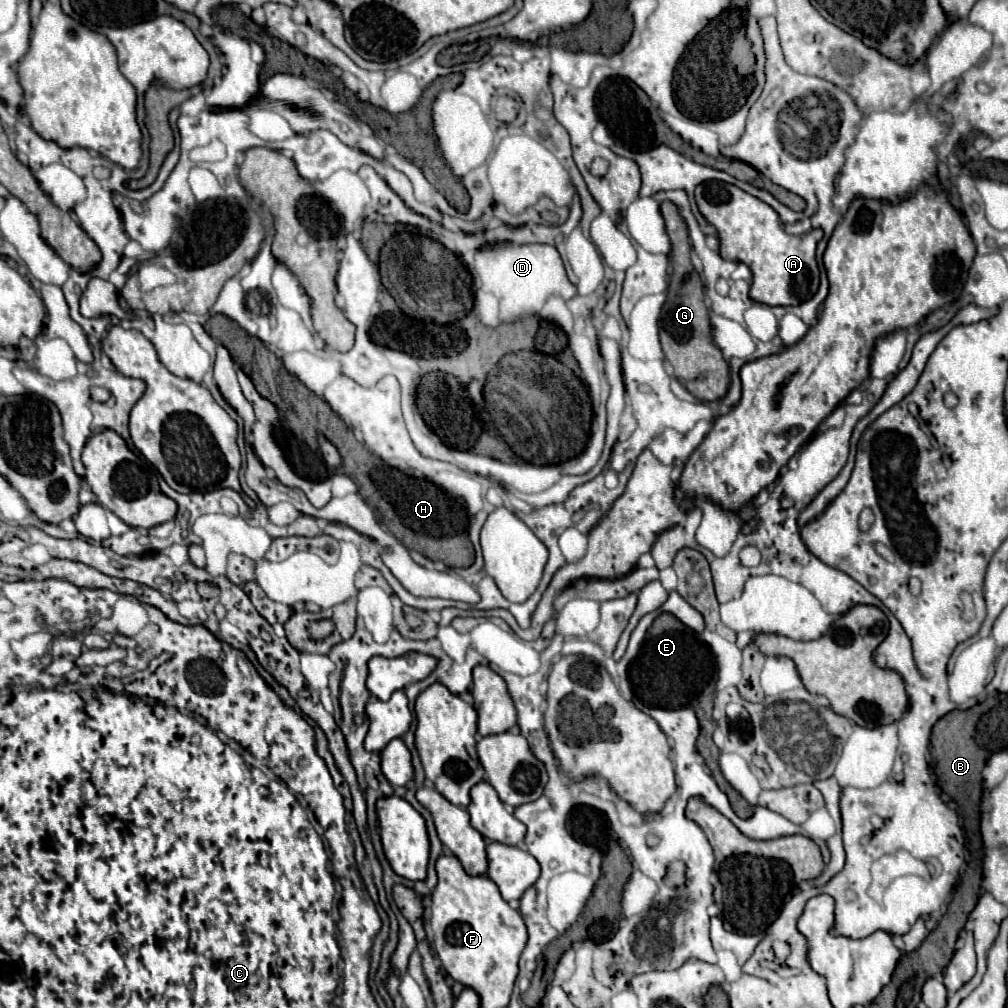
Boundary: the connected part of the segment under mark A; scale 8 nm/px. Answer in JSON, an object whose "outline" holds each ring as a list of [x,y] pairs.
{"outline":[[[704,181],[696,187],[694,195],[698,211],[718,231],[720,255],[750,267],[754,277],[750,287],[752,301],[764,305],[800,305],[818,291],[820,275],[814,251],[824,235],[820,229],[812,229],[804,237],[790,235],[770,205],[722,181]]]}

